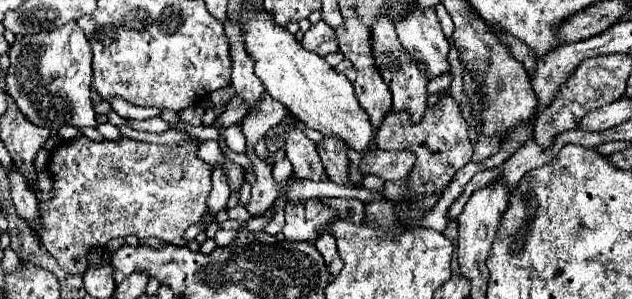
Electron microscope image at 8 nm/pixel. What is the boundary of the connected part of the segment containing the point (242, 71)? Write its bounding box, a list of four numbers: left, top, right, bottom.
[224,21,264,107]

